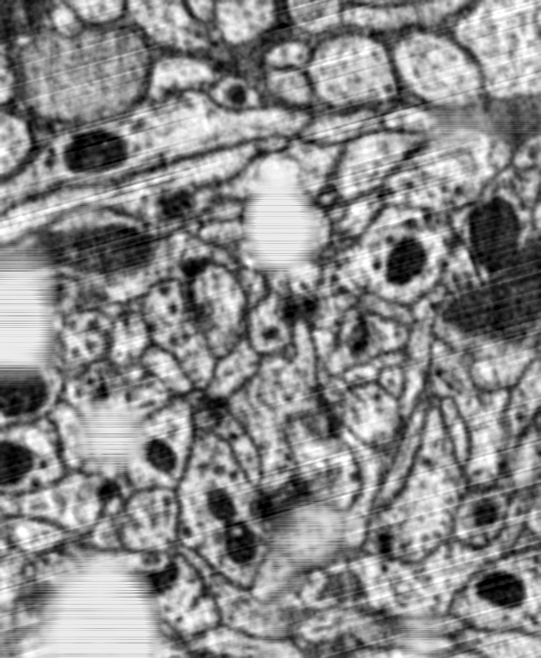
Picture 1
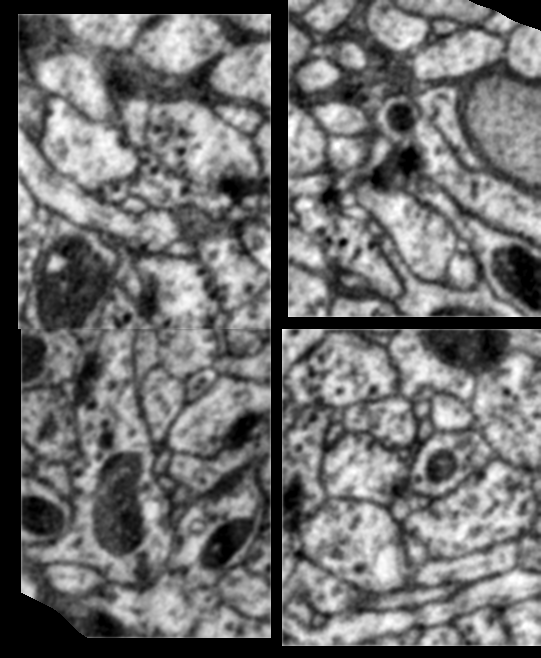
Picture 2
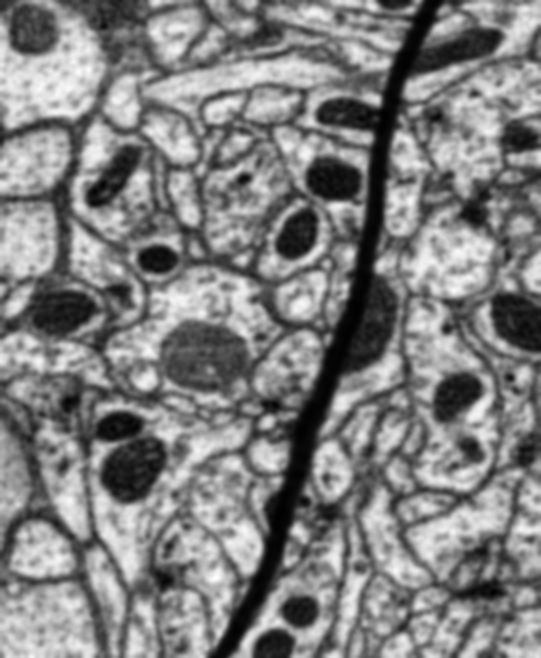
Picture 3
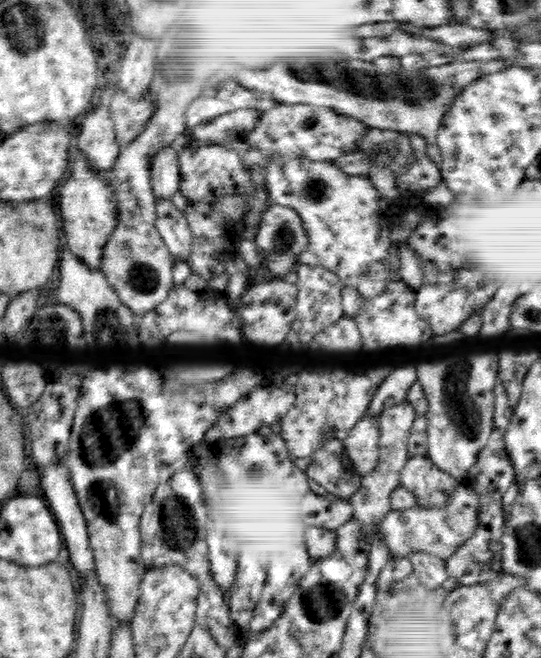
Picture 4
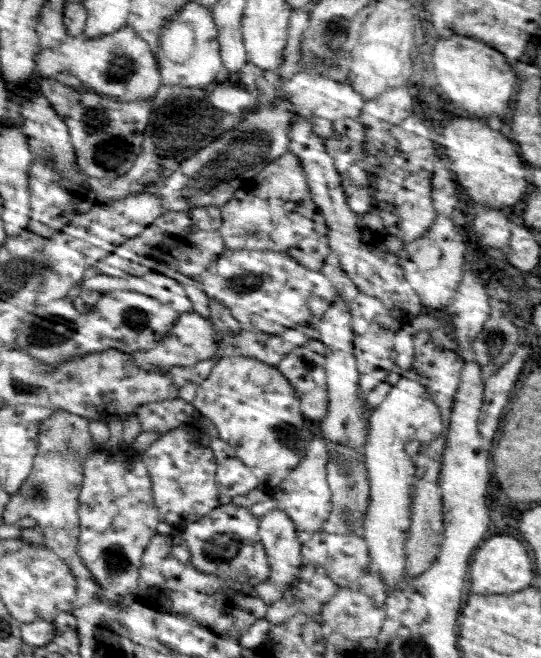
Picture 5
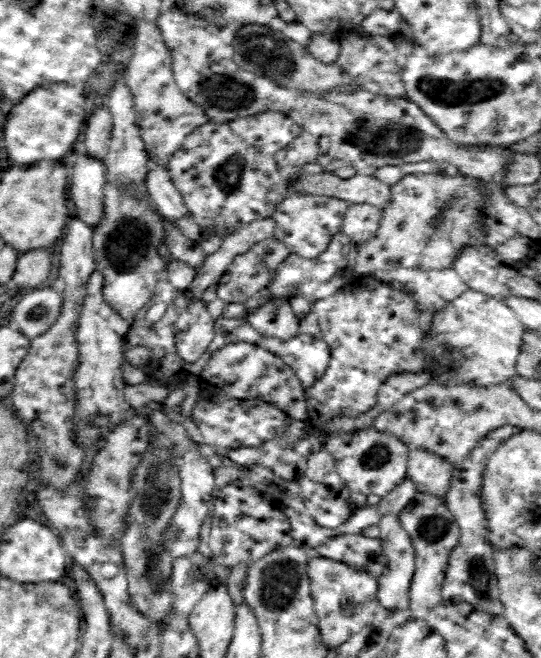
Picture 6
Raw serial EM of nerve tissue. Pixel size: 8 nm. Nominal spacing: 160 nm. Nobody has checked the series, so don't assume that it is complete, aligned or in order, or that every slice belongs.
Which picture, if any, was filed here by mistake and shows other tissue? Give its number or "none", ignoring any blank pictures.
none

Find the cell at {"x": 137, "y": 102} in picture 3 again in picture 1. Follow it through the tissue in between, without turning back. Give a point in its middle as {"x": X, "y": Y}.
{"x": 334, "y": 128}

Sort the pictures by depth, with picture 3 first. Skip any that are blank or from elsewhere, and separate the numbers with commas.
3, 4, 6, 1, 2, 5

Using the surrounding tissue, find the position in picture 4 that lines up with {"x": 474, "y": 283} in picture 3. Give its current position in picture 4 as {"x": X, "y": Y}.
{"x": 497, "y": 323}

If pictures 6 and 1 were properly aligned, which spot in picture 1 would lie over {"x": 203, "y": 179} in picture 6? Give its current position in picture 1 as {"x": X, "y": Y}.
{"x": 403, "y": 232}

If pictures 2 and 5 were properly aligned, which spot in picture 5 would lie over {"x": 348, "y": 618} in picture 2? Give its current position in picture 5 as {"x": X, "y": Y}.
{"x": 40, "y": 536}

